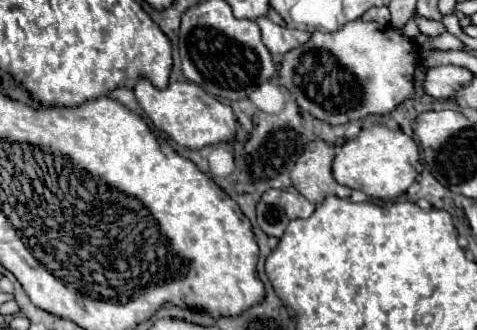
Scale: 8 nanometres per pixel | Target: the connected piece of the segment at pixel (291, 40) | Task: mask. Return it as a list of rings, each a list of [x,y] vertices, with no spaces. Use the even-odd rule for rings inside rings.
[[[258,18],[256,20],[260,30],[262,30],[262,42],[272,54],[284,56],[284,52],[290,52],[292,48],[300,48],[310,40],[310,34],[304,30],[292,30],[292,28],[282,28],[274,24],[270,18]]]

